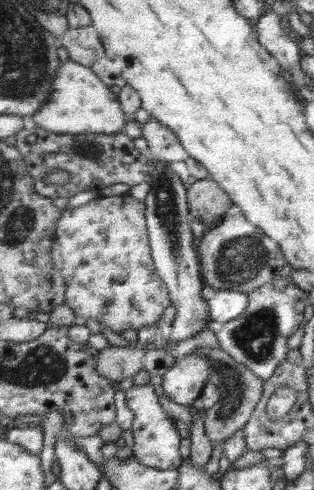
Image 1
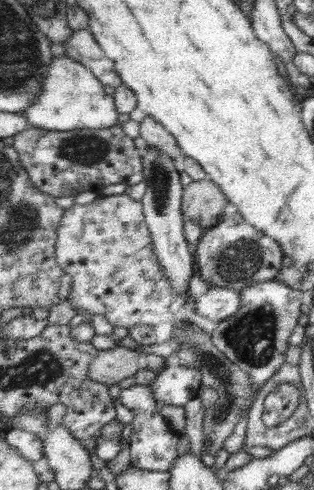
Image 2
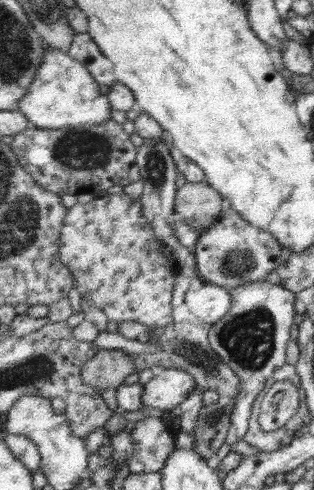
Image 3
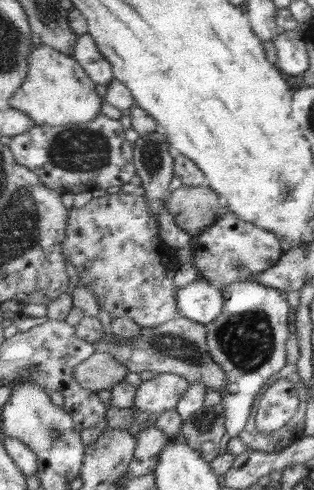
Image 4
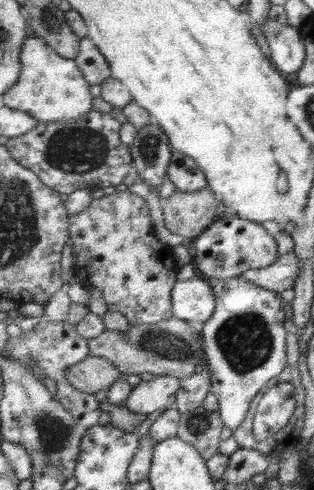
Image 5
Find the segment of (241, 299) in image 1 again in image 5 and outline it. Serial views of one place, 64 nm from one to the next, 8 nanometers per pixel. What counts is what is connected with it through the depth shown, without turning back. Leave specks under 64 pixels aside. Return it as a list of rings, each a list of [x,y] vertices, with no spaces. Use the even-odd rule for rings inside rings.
[[[195,276],[191,280],[179,282],[173,292],[175,292],[173,294],[175,318],[205,326],[217,314],[219,298],[217,290],[213,288],[213,282],[207,284],[205,280]]]

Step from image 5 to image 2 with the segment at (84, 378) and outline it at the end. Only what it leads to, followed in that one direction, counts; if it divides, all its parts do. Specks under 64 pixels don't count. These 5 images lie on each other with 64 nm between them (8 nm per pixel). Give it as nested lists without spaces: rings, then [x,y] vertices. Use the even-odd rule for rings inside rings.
[[[113,346],[111,350],[101,350],[97,360],[93,360],[93,380],[115,386],[121,380],[135,378],[135,374],[143,368],[143,352],[135,352],[123,346]]]

